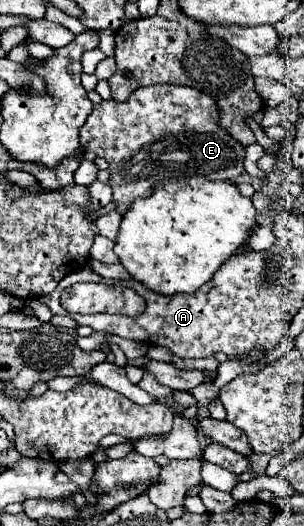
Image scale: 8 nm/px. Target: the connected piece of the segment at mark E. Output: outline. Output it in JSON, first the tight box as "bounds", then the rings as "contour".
{"bounds":[80,85,244,213],"contour":[[[182,85],[140,87],[124,103],[110,99],[94,105],[92,115],[80,129],[80,143],[110,165],[108,185],[114,191],[114,201],[118,203],[120,213],[126,213],[136,197],[150,195],[152,187],[166,179],[206,177],[210,181],[234,181],[244,173],[244,145],[234,141],[234,137],[220,125],[220,107],[206,93]]]}

